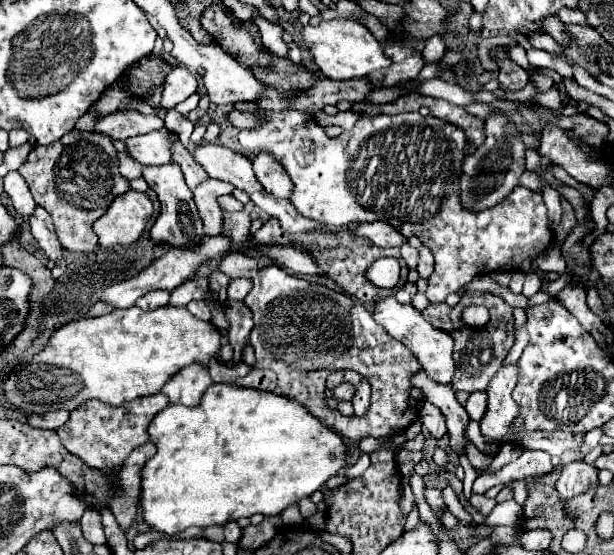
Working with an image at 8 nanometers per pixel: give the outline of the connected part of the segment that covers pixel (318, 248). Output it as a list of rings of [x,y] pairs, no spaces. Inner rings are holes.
[[[268,218],[258,232],[250,234],[250,240],[258,246],[272,246],[272,244],[274,246],[294,246],[294,248],[300,248],[304,252],[310,252],[316,260],[316,266],[326,274],[326,278],[330,278],[340,288],[344,288],[346,294],[352,294],[362,302],[376,302],[382,296],[394,296],[406,284],[408,266],[400,258],[400,248],[388,248],[386,250],[386,248],[378,248],[376,244],[370,244],[370,240],[354,240],[354,236],[350,236],[350,228],[334,228],[334,232],[338,232],[338,236],[342,236],[342,244],[338,244],[338,240],[330,240],[330,236],[286,236],[278,228],[278,220]],[[388,256],[400,260],[400,264],[402,264],[400,284],[394,286],[394,288],[378,288],[366,278],[366,272],[378,258],[388,258]]]

